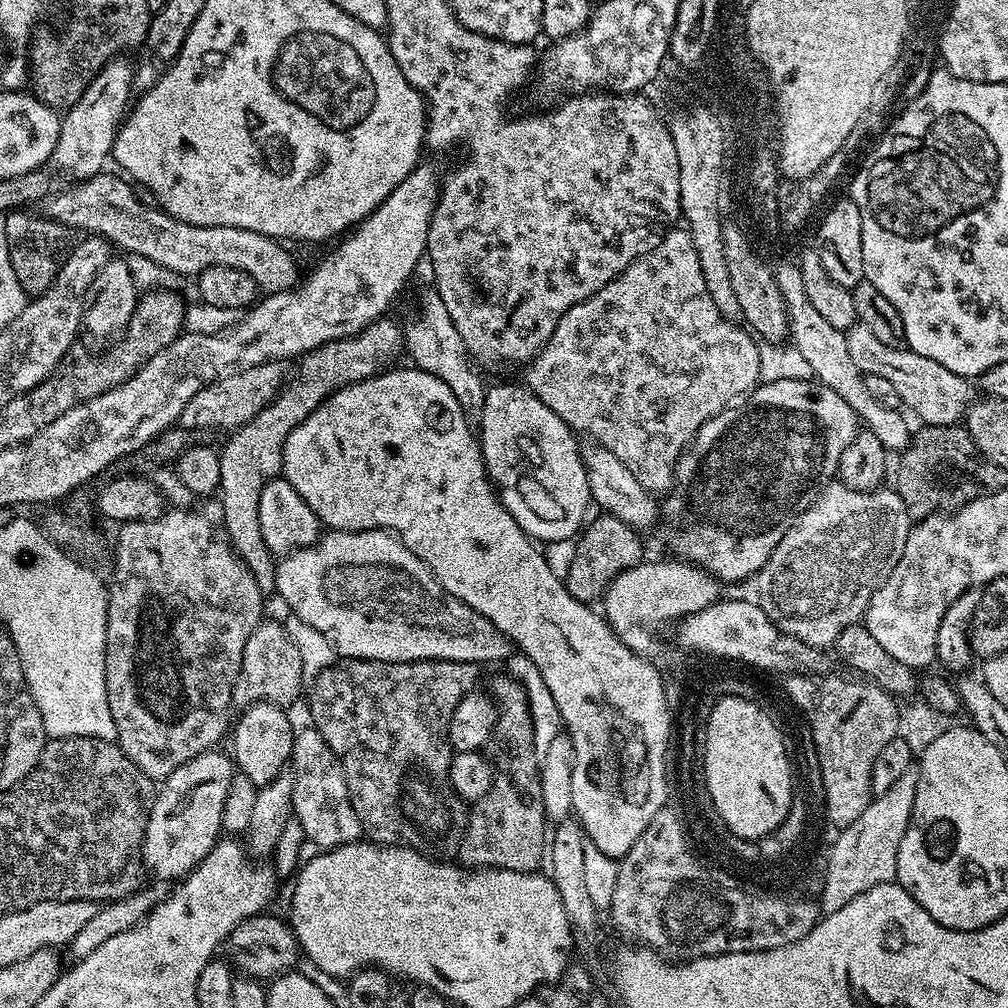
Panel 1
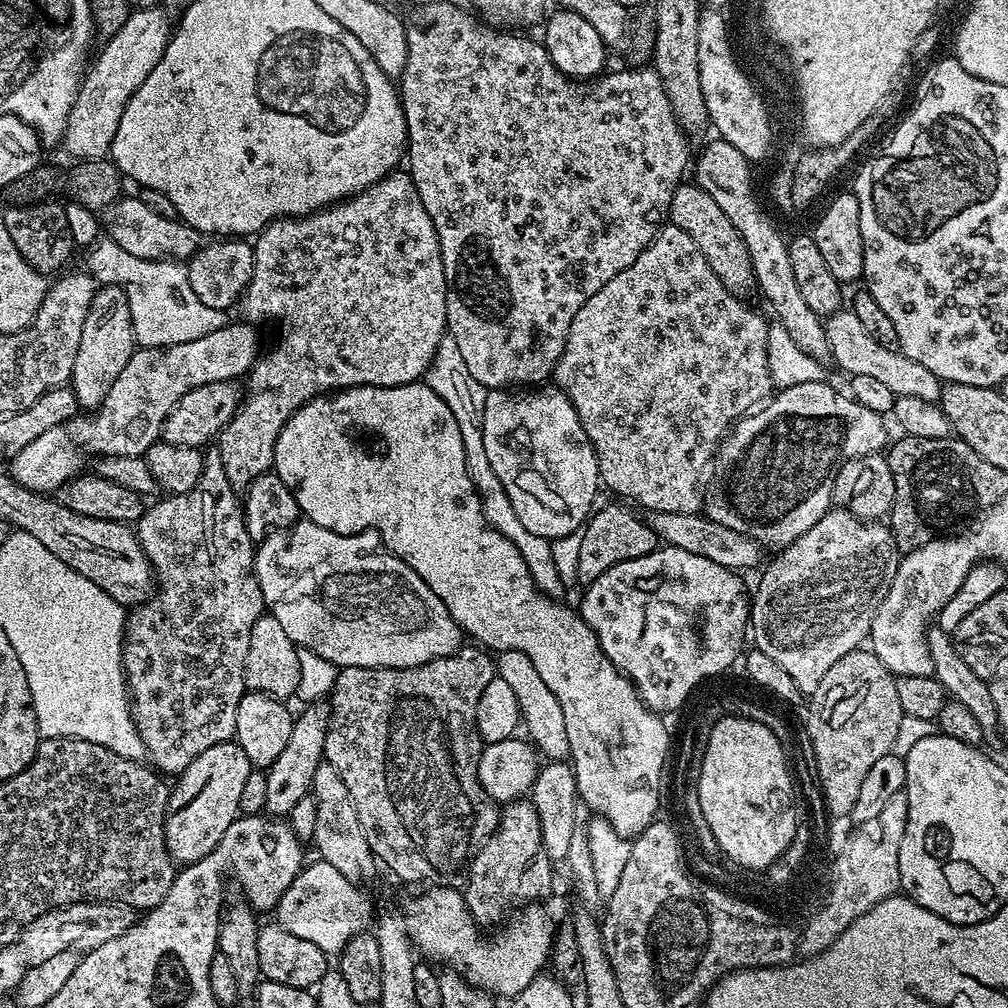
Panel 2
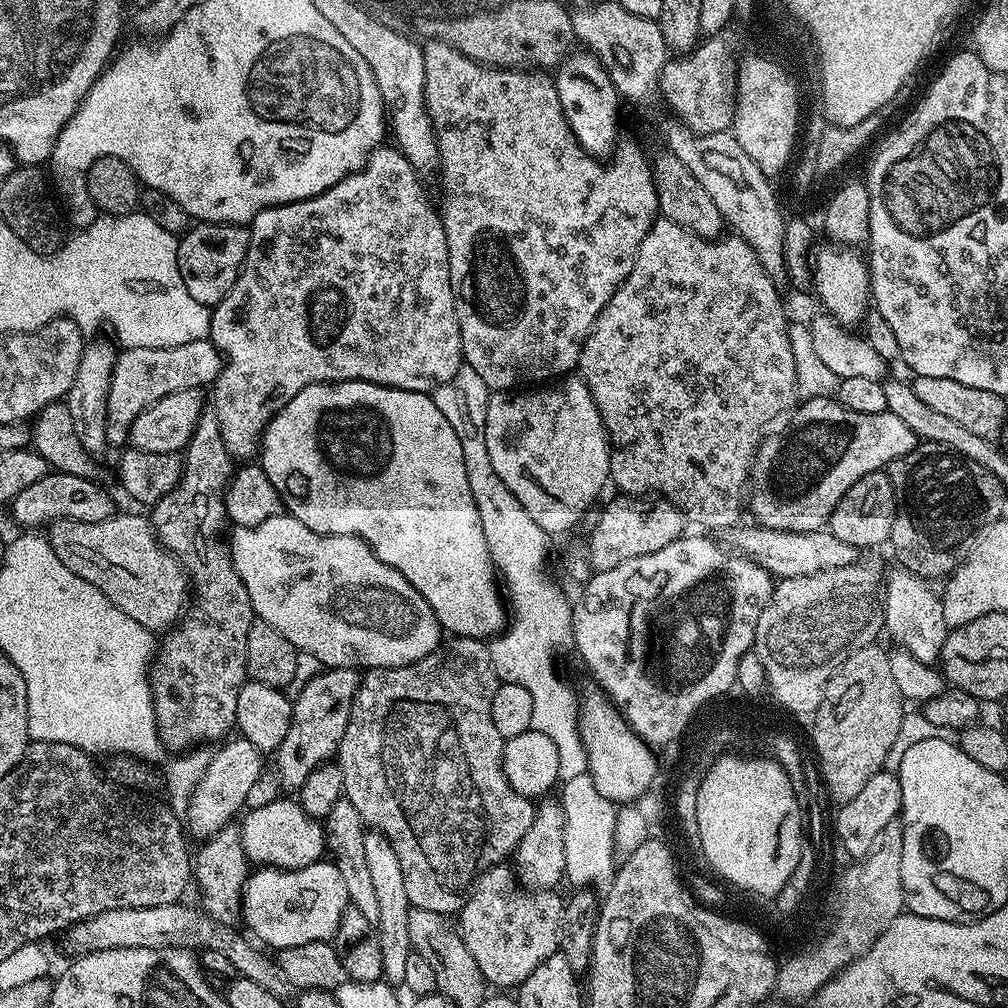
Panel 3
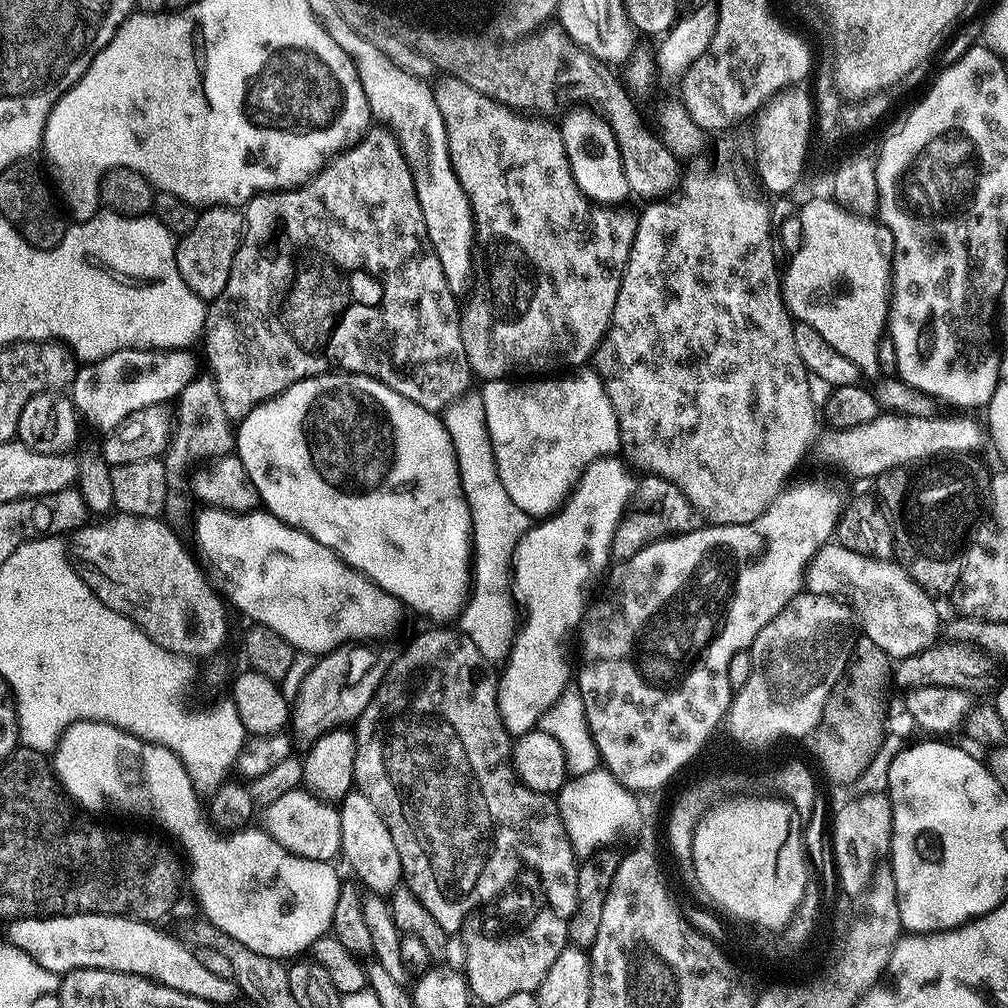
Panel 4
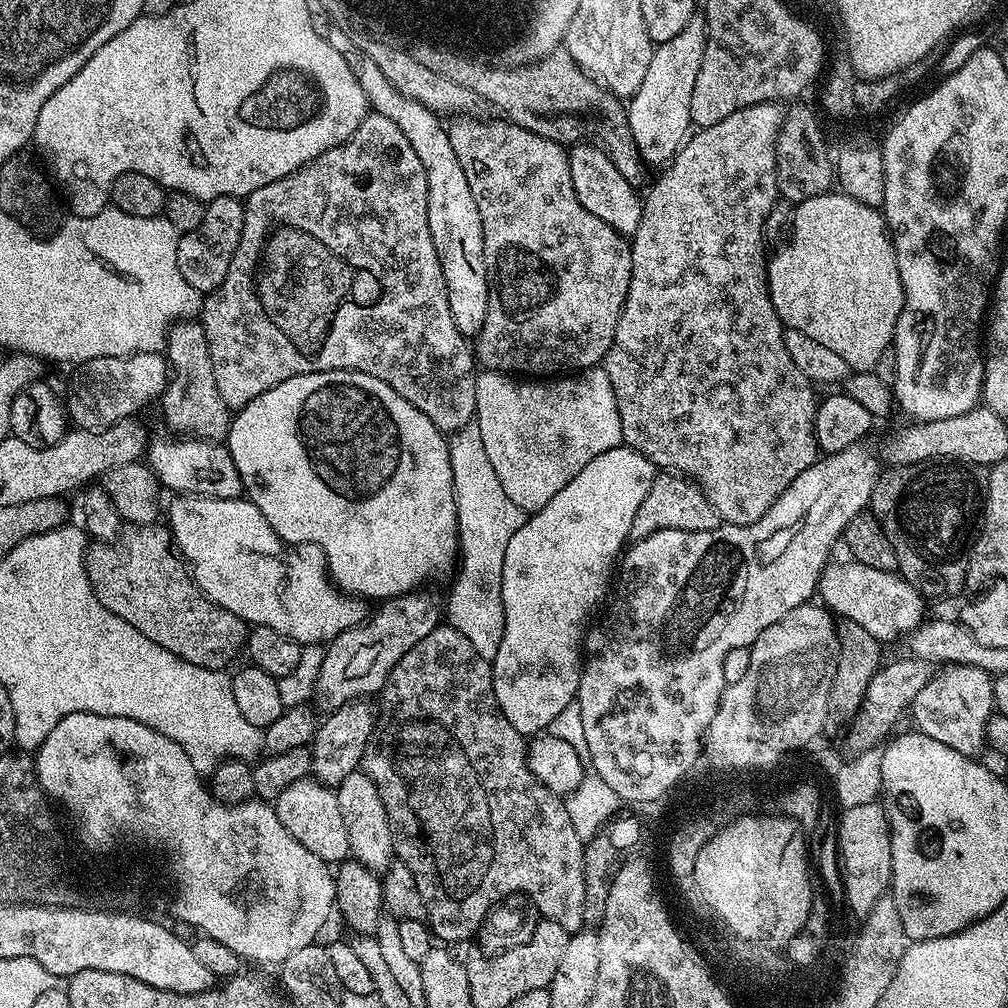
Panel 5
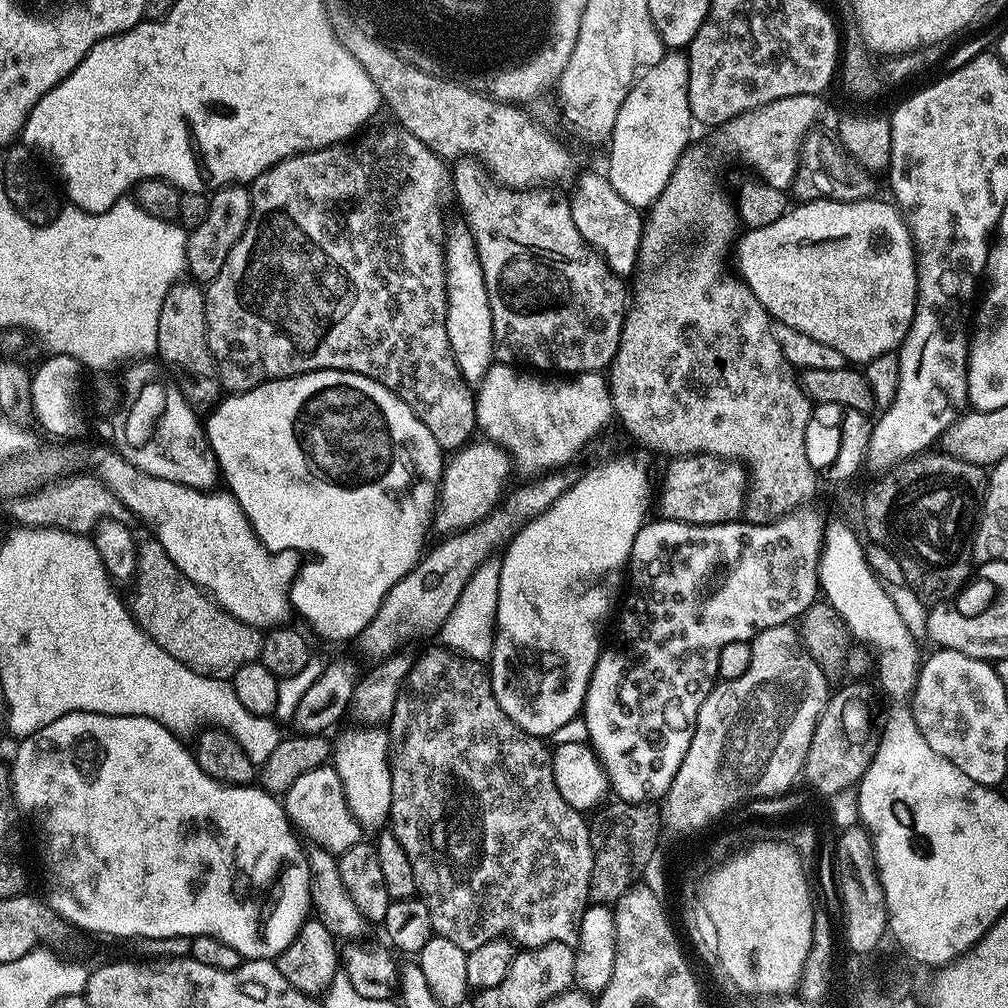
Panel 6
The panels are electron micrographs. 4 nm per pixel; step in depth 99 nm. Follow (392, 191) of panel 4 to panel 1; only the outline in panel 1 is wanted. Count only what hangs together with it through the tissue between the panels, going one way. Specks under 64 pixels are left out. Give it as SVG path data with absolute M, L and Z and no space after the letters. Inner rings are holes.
M383 319L373 322L357 336L347 336L334 342L326 342L313 352L306 352L299 357L300 369L296 380L289 379L261 412L254 414L250 422L235 429L232 436L218 452L220 462L220 487L218 499L224 507L224 525L230 534L234 550L244 561L244 565L254 574L261 592L268 594L276 587L277 557L266 546L262 538L262 525L258 522L258 500L269 480L277 479L284 466L284 447L288 435L294 431L322 402L326 402L338 390L367 376L379 376L381 372L391 369L394 361L384 356L384 323ZM368 356L372 365L368 368ZM384 356L384 357L383 357Z

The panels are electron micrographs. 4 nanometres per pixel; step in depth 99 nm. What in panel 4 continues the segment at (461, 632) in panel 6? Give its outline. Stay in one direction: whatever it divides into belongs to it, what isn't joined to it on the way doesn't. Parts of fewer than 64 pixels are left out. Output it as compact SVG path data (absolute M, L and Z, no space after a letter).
M469 390L464 395L458 397L452 404L448 405L442 413L442 419L446 430L450 434L450 442L454 446L454 458L458 462L458 478L462 482L462 494L466 498L466 506L470 510L470 522L472 523L472 555L470 557L470 570L473 576L470 580L470 597L468 603L465 604L463 612L458 617L459 631L463 632L465 636L470 638L470 642L474 642L474 646L478 646L478 650L482 654L482 658L486 658L490 662L507 661L508 655L512 650L513 641L518 636L518 618L516 622L516 606L518 610L518 600L514 595L512 585L512 572L513 572L513 557L516 554L516 548L519 546L519 542L527 534L530 527L530 517L522 510L522 506L518 506L514 503L514 498L510 498L509 492L506 490L506 486L502 486L502 478L498 478L498 466L496 465L496 459L494 458L494 446L490 442L490 434L488 433L488 427L486 426L486 410L482 406L482 398L479 391Z

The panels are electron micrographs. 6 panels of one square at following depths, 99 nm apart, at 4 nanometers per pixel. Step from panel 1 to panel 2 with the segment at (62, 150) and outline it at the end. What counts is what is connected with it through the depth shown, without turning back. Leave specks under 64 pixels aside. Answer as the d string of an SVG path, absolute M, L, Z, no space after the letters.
M163 7L136 8L129 11L126 22L122 22L122 30L107 37L103 41L104 49L100 53L99 51L95 53L90 67L85 71L84 78L80 82L80 89L68 115L62 141L62 148L65 148L70 155L76 156L74 158L77 161L102 159L111 153L114 134L118 130L118 122L122 118L126 102L130 100L134 90L138 90L138 86L146 82L150 70L154 70L154 66L158 66L158 62L164 56L164 51L174 31L173 21L168 21L167 14L169 15Z

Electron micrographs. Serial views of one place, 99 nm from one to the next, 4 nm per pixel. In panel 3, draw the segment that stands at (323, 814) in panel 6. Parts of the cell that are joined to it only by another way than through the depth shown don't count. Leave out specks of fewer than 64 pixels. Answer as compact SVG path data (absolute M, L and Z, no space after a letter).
M281 798L270 802L270 806L249 808L243 813L243 820L244 849L253 865L291 870L319 864L325 855L323 823L306 814L295 799Z

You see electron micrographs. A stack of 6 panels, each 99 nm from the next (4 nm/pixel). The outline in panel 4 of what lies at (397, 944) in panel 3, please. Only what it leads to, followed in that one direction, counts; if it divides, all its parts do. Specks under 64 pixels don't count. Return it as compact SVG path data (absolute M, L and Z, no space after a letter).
M355 790L348 792L346 798L339 801L338 807L342 826L342 860L352 864L352 872L357 876L355 879L365 889L368 887L369 893L391 897L392 893L401 887L404 871L402 858L398 858L398 850L394 847L394 838L390 838L390 830L386 830L386 822L382 822L382 814L374 810L370 798Z

